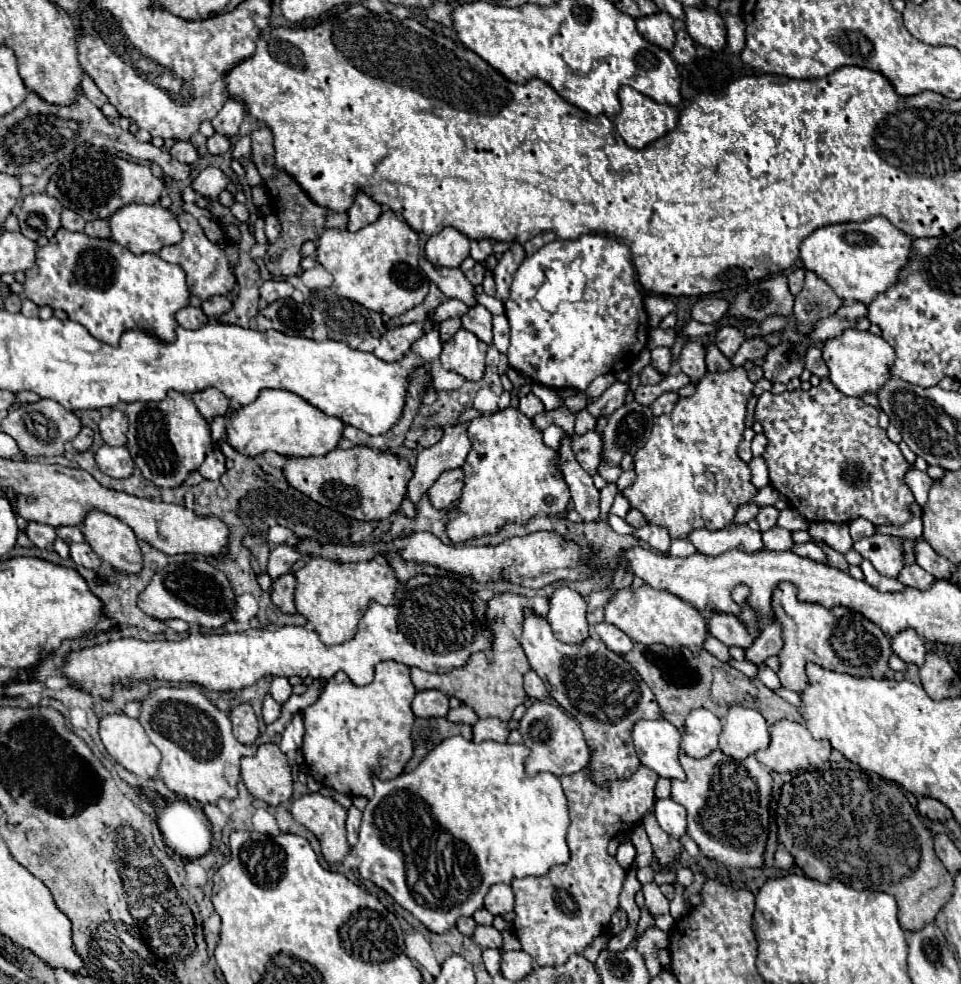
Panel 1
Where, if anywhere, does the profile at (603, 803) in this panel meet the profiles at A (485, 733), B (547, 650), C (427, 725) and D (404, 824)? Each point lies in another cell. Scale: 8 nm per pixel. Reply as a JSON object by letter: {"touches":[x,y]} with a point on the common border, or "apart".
{"A":"apart","B":{"touches":[611,780]},"C":"apart","D":{"touches":[566,838]}}

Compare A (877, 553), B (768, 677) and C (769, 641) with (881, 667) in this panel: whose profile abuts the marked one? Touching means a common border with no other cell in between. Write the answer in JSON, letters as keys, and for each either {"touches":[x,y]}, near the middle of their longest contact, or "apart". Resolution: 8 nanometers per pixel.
{"A":"apart","B":{"touches":[779,680]},"C":{"touches":[781,636]}}

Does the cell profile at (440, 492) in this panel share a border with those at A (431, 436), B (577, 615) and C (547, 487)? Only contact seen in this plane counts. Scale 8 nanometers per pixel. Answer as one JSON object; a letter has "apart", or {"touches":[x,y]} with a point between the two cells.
{"A":"apart","B":"apart","C":{"touches":[462,485]}}

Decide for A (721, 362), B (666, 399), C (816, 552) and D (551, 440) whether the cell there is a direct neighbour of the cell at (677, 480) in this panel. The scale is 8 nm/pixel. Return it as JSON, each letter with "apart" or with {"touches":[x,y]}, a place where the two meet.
{"A":{"touches":[719,372]},"B":{"touches":[669,412]},"C":"apart","D":"apart"}

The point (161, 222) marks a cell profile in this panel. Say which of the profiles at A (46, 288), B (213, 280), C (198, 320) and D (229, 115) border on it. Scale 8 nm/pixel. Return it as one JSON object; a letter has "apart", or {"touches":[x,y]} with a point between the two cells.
{"A":{"touches":[133,252]},"B":{"touches":[177,242]},"C":"apart","D":"apart"}

